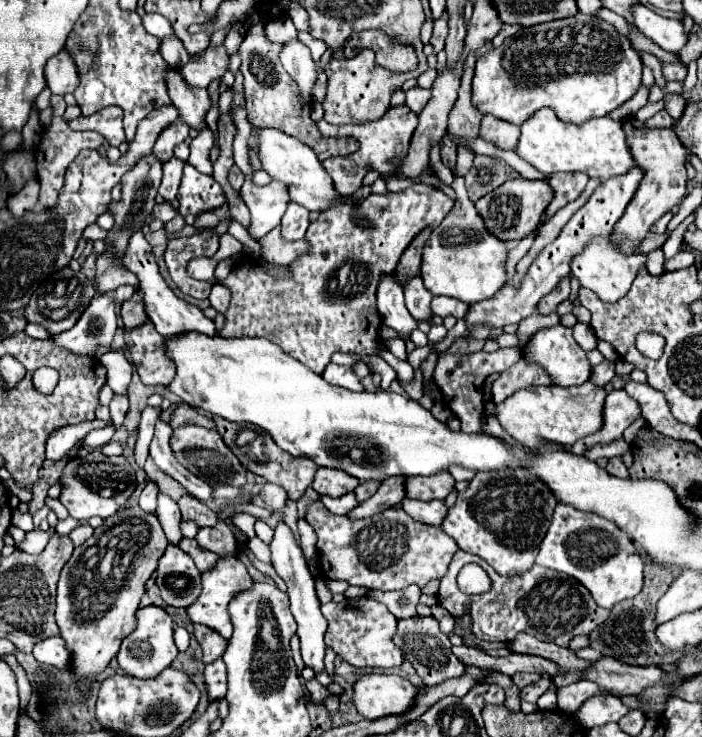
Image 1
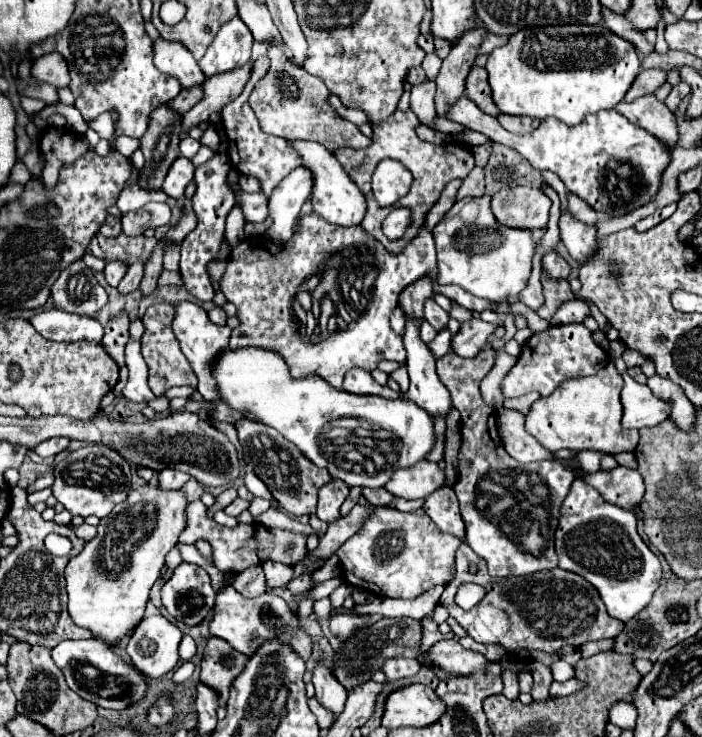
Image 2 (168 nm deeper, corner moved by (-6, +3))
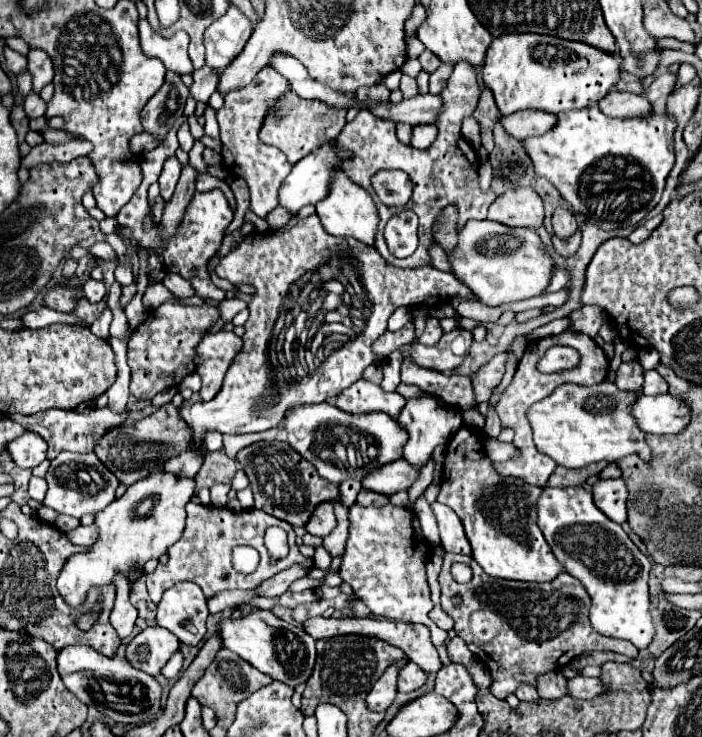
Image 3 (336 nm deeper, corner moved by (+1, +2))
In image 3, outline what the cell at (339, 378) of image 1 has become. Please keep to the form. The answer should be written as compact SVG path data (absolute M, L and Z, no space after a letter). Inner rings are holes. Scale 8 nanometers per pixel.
M360 378L356 384L348 386L346 390L342 390L338 394L336 406L340 410L346 412L374 412L374 410L382 410L386 414L390 414L392 418L398 418L402 406L404 406L404 398L396 392L386 392L380 386Z

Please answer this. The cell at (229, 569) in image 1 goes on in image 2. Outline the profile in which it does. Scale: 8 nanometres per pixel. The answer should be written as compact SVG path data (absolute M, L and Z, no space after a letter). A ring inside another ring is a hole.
M227 585L221 593L217 593L215 615L213 615L213 621L209 627L211 627L211 635L225 639L233 649L241 651L247 657L251 657L259 649L261 643L273 641L273 639L279 639L279 641L291 645L293 651L297 651L303 661L307 661L311 657L311 649L313 649L311 635L295 619L289 605L281 597L277 597L269 591L257 599L247 599L241 593L237 593L231 585Z

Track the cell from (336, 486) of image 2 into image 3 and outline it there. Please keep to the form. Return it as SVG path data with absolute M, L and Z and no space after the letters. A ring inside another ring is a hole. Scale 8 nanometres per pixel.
M324 502L324 504L320 504L320 506L314 510L312 518L310 518L308 524L306 524L306 530L308 530L310 534L314 534L314 536L324 538L324 536L328 536L328 534L334 530L334 526L336 526L334 502Z

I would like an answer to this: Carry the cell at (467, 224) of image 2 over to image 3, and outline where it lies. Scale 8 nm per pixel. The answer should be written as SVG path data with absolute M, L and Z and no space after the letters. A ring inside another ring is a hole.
M472 220L458 230L458 244L446 250L452 274L464 282L486 306L500 306L504 302L526 300L544 292L550 282L554 262L544 250L538 234L530 234L528 228L508 228L490 220ZM518 236L518 246L508 246L508 240Z

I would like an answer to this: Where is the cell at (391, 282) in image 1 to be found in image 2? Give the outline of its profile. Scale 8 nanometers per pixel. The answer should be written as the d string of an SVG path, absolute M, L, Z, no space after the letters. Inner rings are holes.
M407 317L407 323L405 323L405 335L403 335L403 343L405 343L405 349L407 349L407 369L409 369L409 379L411 379L411 387L405 395L405 399L413 401L417 407L425 409L433 419L437 417L443 417L447 419L449 411L453 409L453 403L451 403L451 395L449 395L449 389L441 383L441 379L437 377L435 373L435 359L433 359L433 353L427 349L427 345L421 341L419 337L419 327L421 327L421 321L415 321L411 317Z

